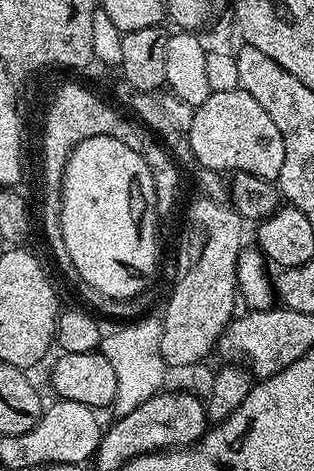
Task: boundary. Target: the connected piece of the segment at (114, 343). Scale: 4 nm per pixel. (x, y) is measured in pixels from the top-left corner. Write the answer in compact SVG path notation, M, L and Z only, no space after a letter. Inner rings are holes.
M151 316L138 317L127 324L120 324L117 330L103 335L98 347L99 353L110 360L110 368L114 368L114 377L117 380L116 400L114 410L117 415L134 412L138 404L150 400L150 396L165 389L164 373L166 367L162 360L160 341L162 340L161 319Z

